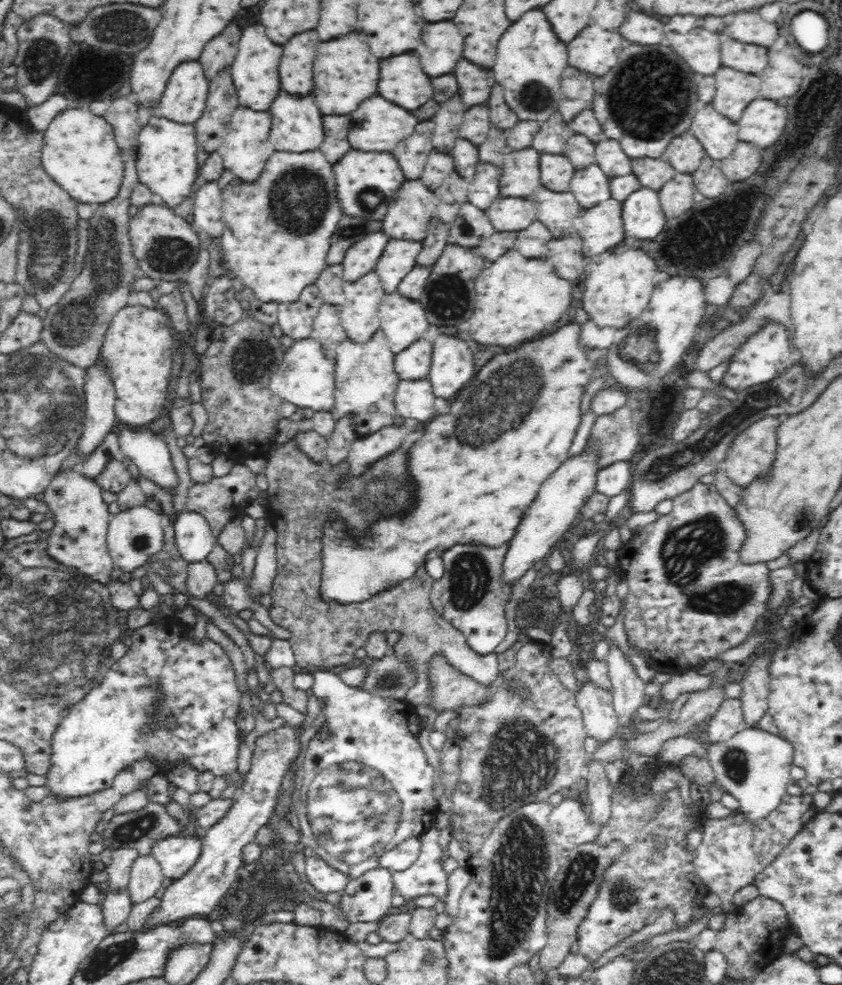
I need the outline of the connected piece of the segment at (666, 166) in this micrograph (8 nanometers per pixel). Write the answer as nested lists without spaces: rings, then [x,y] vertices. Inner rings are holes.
[[[665,158],[632,159],[631,172],[638,177],[642,187],[654,189],[656,192],[674,178],[675,170]]]

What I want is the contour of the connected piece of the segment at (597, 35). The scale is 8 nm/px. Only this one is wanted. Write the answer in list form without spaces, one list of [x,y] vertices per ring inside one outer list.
[[[592,24],[568,44],[568,62],[590,77],[602,77],[618,64],[618,54],[628,44],[620,34]]]

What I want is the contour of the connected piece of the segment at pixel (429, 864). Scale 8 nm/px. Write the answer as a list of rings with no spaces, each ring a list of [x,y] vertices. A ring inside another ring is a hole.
[[[435,828],[428,829],[420,838],[421,852],[418,858],[407,869],[401,871],[393,871],[394,886],[398,894],[404,896],[406,899],[418,898],[418,896],[436,896],[438,901],[446,902],[448,895],[449,877],[444,871],[444,867],[440,865],[440,858],[442,858],[442,846],[440,846],[440,831]]]

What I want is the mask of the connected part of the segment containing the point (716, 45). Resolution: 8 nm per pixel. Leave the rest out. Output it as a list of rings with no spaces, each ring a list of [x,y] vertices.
[[[694,28],[688,34],[670,32],[668,42],[696,74],[713,76],[723,67],[720,56],[720,34],[708,32],[704,28]]]

